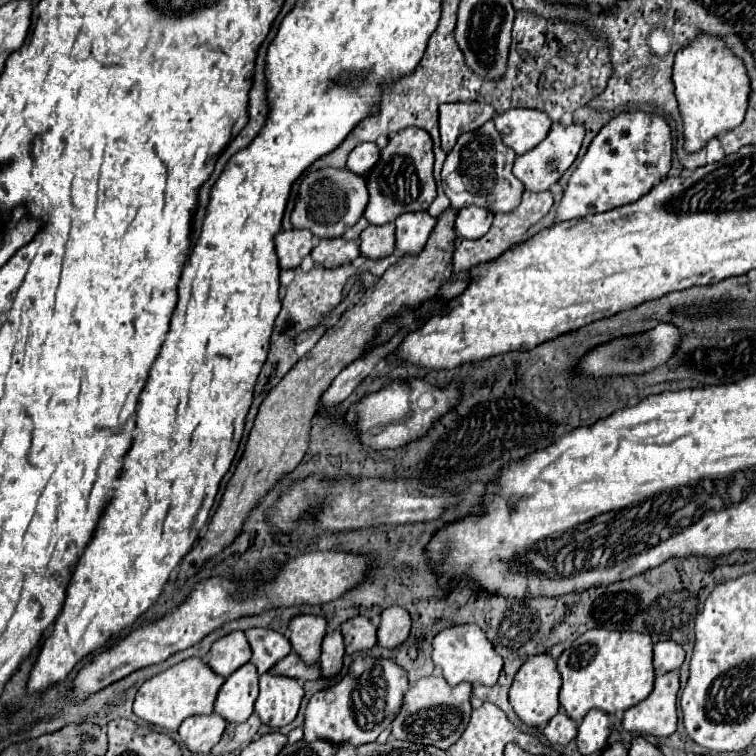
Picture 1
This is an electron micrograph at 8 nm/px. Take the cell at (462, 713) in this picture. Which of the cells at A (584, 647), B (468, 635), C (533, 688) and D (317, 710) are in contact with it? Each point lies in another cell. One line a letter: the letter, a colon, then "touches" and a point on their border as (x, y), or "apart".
A: apart
B: touches (456, 684)
C: apart
D: touches (400, 706)

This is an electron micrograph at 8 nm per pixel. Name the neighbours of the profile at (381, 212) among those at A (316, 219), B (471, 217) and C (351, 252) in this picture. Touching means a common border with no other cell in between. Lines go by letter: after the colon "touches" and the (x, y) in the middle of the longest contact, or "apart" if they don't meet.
A: touches (368, 195)
B: apart
C: apart

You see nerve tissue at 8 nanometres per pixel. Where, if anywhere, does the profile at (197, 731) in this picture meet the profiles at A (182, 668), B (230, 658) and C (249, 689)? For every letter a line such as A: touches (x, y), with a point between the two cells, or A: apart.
A: touches (192, 716)
B: apart
C: touches (220, 716)

